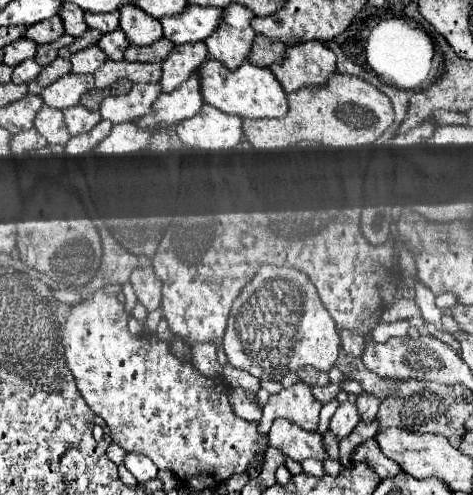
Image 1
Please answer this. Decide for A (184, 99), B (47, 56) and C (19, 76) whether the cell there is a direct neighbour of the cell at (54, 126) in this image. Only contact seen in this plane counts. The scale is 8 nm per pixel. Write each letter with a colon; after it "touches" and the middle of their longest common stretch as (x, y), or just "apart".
A: apart
B: apart
C: apart

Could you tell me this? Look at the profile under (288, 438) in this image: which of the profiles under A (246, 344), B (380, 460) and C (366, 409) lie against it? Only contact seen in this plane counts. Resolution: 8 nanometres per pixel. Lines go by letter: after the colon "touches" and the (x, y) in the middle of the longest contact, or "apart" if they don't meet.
A: apart
B: apart
C: apart

